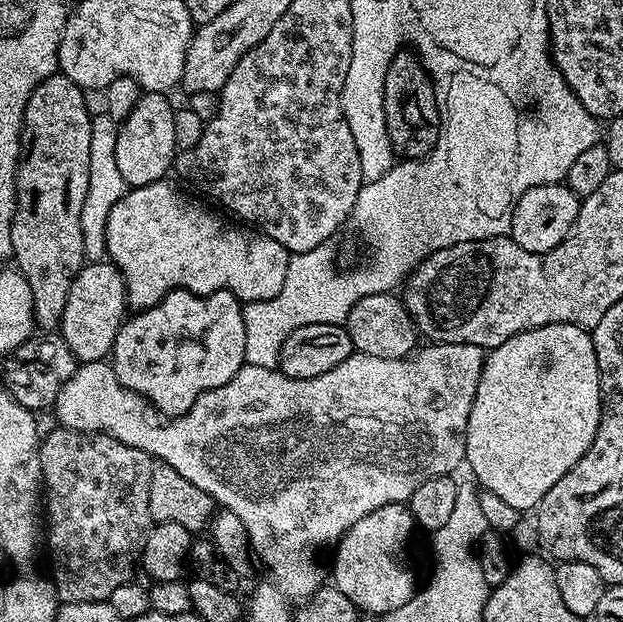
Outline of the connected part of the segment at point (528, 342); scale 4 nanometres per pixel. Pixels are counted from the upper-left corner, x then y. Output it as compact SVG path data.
M552 323L544 327L536 327L532 331L524 331L520 335L512 335L512 339L500 343L496 348L485 354L480 383L476 387L476 399L472 403L472 411L468 415L465 464L470 465L471 471L474 472L475 479L473 478L473 480L485 492L500 495L500 499L504 499L504 503L508 503L508 507L516 507L520 511L533 510L542 502L544 495L548 491L552 491L552 487L556 487L556 483L560 483L563 475L581 459L584 451L588 451L588 447L594 442L594 436L601 418L602 388L600 387L598 368L596 367L594 339L587 330L580 328L579 325Z

